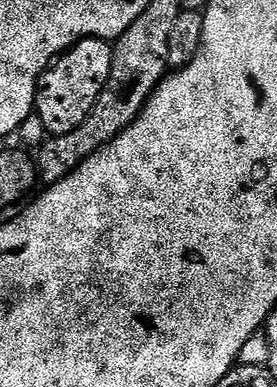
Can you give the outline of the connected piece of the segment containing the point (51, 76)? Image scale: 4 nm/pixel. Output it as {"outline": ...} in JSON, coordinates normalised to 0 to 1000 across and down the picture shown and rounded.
{"outline":[[[289,103],[148,186],[123,240],[123,289],[134,302],[144,297],[162,344],[249,346],[296,323],[397,199],[404,121],[386,103]]]}

